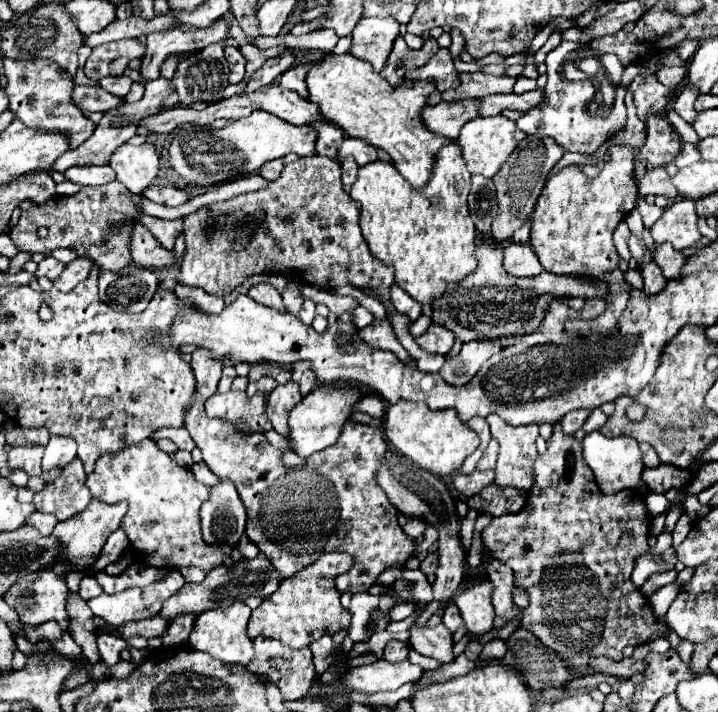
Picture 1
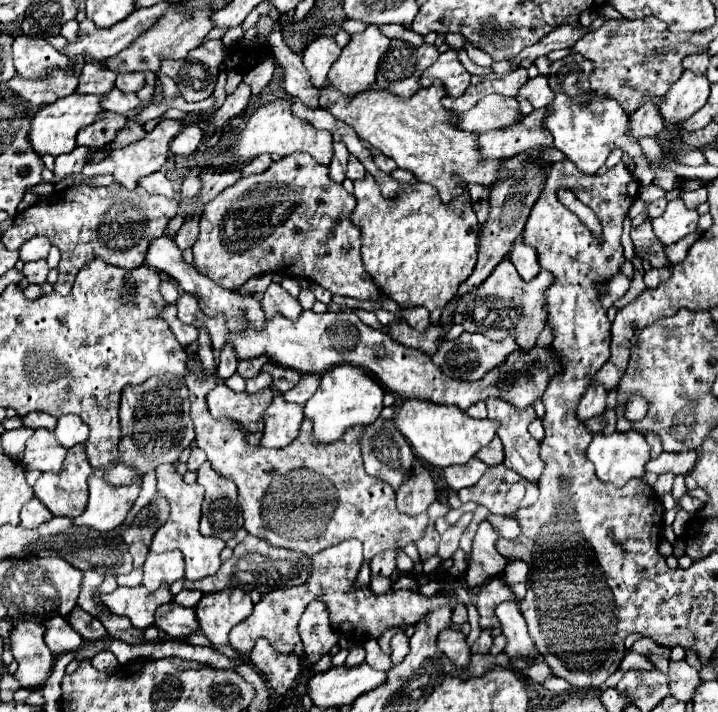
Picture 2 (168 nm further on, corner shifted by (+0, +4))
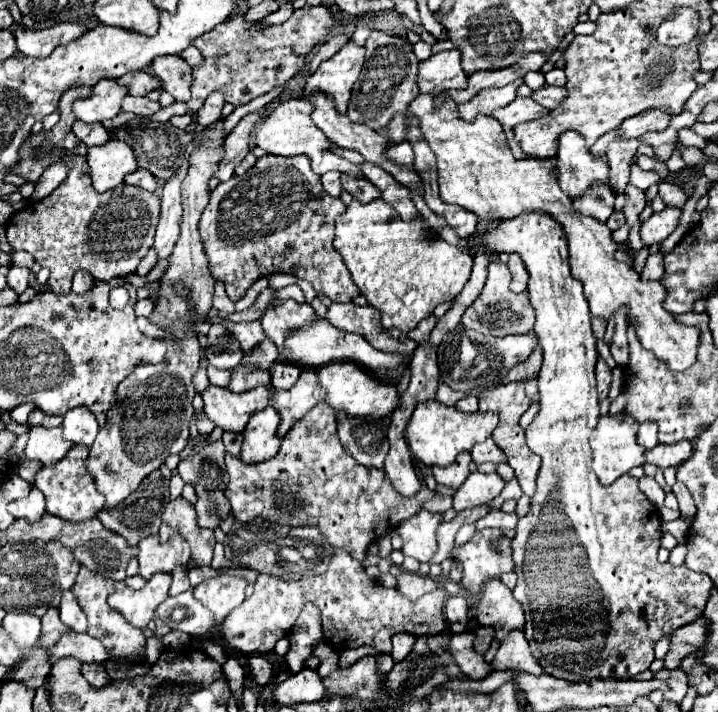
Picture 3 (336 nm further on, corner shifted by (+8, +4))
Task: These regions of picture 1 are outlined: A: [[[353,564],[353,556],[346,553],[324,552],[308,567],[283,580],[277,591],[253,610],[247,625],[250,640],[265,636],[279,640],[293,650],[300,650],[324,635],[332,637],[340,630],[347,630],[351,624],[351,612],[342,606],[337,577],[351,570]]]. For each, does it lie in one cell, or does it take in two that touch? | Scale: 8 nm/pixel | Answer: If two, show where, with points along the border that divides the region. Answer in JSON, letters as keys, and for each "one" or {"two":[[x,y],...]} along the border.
{"A":"one"}

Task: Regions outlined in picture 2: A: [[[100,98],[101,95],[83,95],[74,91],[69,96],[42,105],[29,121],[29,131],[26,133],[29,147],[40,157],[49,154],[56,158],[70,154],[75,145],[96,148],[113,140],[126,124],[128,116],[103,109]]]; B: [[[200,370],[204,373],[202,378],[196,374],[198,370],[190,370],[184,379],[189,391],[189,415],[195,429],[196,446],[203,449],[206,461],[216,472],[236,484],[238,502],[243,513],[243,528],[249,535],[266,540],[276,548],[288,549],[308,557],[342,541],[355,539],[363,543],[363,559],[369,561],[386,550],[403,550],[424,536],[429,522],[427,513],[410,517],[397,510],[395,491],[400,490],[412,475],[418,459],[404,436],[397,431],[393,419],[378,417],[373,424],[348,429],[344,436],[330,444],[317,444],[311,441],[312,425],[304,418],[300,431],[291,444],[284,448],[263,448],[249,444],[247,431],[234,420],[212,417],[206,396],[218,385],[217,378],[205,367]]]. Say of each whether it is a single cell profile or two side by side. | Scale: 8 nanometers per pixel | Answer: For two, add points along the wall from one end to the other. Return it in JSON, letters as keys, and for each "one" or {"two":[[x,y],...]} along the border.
{"A":{"two":[[103,110],[94,120],[77,132],[74,140],[76,144]]},"B":{"two":[[367,425],[359,437],[363,468],[369,475],[387,483],[395,490]]}}

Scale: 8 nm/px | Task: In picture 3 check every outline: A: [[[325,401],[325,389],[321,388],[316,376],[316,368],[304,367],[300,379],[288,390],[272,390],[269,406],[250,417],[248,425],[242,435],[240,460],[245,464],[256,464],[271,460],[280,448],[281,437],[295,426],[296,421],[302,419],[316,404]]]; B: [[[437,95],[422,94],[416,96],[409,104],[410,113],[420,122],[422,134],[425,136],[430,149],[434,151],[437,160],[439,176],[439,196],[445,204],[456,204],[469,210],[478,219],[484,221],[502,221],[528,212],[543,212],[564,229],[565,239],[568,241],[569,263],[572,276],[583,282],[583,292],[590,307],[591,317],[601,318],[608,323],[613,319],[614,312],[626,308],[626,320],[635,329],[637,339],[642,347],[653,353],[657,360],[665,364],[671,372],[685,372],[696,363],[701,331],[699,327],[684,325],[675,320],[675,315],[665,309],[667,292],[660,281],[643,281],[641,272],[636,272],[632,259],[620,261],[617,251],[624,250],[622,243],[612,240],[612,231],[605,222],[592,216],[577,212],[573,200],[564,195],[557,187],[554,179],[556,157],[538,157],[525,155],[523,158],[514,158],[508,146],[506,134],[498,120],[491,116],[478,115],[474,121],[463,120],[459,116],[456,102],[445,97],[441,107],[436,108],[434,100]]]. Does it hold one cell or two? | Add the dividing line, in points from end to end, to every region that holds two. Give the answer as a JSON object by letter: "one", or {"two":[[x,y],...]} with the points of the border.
{"A":{"two":[[269,405],[274,408],[279,417],[275,433],[280,437]]},"B":"one"}

